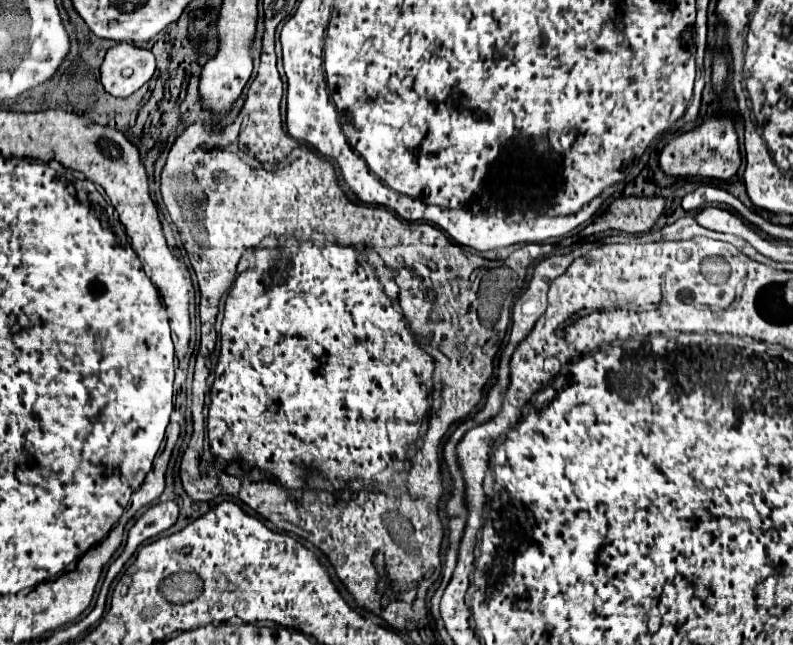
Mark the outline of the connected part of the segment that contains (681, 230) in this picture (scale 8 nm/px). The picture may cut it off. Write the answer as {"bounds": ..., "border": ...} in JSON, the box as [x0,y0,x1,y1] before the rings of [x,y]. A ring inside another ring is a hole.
{"bounds":[662,216,742,248],"border":[[[692,216],[680,218],[670,226],[662,228],[662,238],[664,240],[690,240],[694,236],[706,236],[706,238],[714,238],[714,240],[722,240],[722,242],[730,242],[736,248],[742,248],[742,240],[738,236],[730,236],[730,234],[718,234],[712,230],[706,230],[702,226],[696,224],[696,220]]]}

